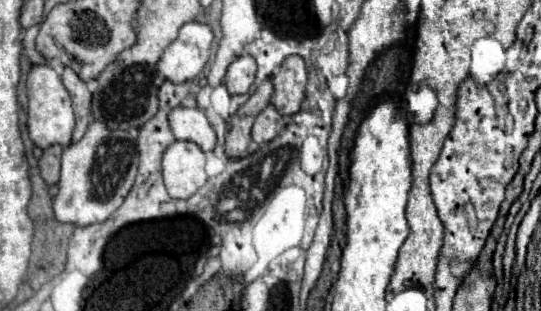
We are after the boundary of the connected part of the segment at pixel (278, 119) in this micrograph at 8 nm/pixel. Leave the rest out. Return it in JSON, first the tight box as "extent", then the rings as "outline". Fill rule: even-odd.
{"extent":[252,105,284,145],"outline":[[[268,105],[258,117],[256,123],[252,127],[252,139],[260,145],[260,143],[268,143],[272,141],[282,129],[284,129],[284,115],[274,107]]]}

